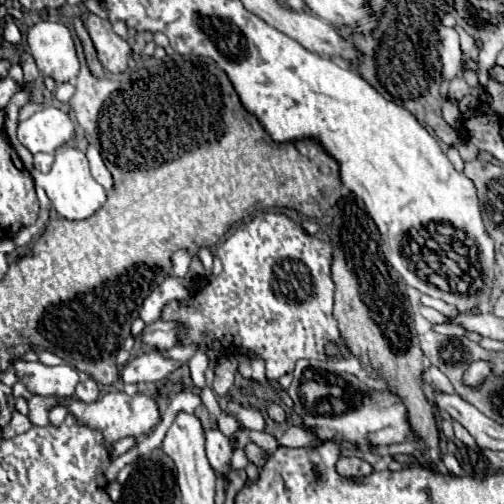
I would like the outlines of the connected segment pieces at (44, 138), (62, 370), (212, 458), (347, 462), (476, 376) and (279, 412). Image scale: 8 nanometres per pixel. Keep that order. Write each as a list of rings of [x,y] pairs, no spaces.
[[[45,106],[31,118],[19,122],[17,136],[33,154],[55,152],[59,146],[65,146],[75,138],[75,124],[67,112],[55,106]]]
[[[15,360],[13,366],[19,380],[25,382],[31,394],[37,396],[71,396],[81,380],[79,372],[69,364],[45,366],[39,362]]]
[[[209,428],[209,430],[205,430],[205,450],[207,450],[207,458],[213,466],[213,470],[227,474],[229,460],[233,454],[233,446],[231,446],[229,438],[223,436],[221,430]]]
[[[339,458],[337,460],[337,472],[339,474],[343,474],[343,476],[347,476],[347,478],[355,478],[355,476],[367,476],[367,474],[371,474],[373,472],[373,468],[371,468],[371,464],[369,462],[365,462],[365,460],[361,460],[361,458]]]
[[[483,360],[473,362],[473,364],[469,366],[467,374],[465,374],[465,382],[467,382],[469,386],[479,386],[479,384],[485,382],[485,378],[487,378],[489,372],[491,372],[491,364],[489,364],[489,362],[483,362]]]
[[[269,402],[269,404],[267,404],[267,414],[269,414],[269,418],[273,418],[277,424],[283,424],[283,422],[287,420],[285,410],[283,410],[277,402]]]

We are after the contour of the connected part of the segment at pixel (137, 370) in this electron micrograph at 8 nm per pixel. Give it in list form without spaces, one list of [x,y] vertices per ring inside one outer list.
[[[151,350],[149,354],[143,354],[139,358],[129,360],[119,376],[125,384],[141,384],[141,382],[163,382],[175,368],[179,368],[181,362],[165,358],[159,350]]]

